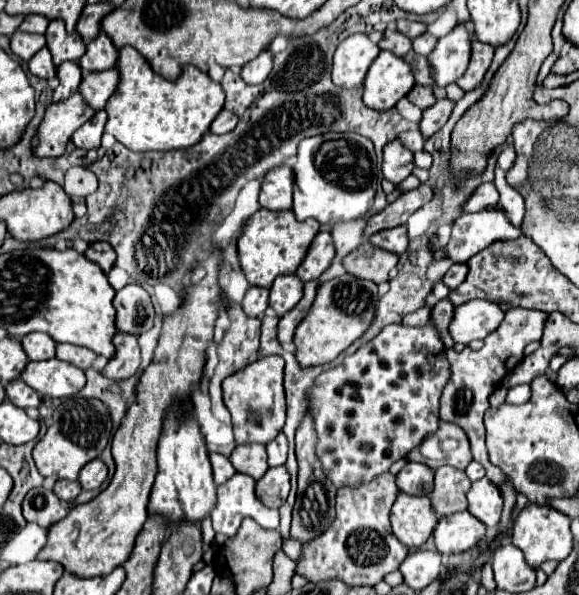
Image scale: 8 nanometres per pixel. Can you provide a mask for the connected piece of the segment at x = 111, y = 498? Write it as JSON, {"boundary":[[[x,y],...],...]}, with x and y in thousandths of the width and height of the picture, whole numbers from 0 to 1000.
{"boundary":[[[406,405],[382,425],[382,422],[368,422],[354,439],[344,439],[344,449],[354,449],[358,462],[351,472],[344,472],[340,479],[333,479],[330,486],[320,486],[320,509],[313,513],[313,519],[299,529],[285,529],[282,533],[282,550],[278,550],[278,563],[275,563],[275,576],[268,583],[268,597],[261,613],[247,624],[240,647],[237,647],[237,664],[233,674],[226,677],[226,684],[219,687],[199,734],[195,734],[195,771],[202,782],[202,792],[192,805],[192,812],[185,815],[181,825],[174,825],[164,839],[157,839],[154,845],[143,849],[130,849],[119,866],[88,882],[85,896],[81,896],[81,913],[78,919],[67,926],[64,943],[95,943],[105,946],[112,960],[133,966],[133,970],[164,970],[164,966],[185,966],[192,963],[199,953],[212,950],[226,926],[230,926],[230,913],[237,896],[244,892],[247,879],[254,876],[254,849],[257,849],[257,832],[261,832],[261,818],[268,808],[268,795],[271,795],[271,738],[278,728],[278,711],[282,711],[282,694],[285,687],[299,677],[299,671],[326,671],[330,664],[330,644],[347,637],[351,627],[351,613],[354,613],[354,590],[361,583],[361,576],[368,573],[368,550],[371,550],[371,536],[378,519],[385,519],[385,499],[375,479],[375,459],[378,459],[378,445],[382,439],[396,439],[406,452],[413,452],[413,439],[409,439],[409,418],[406,418]]]}

